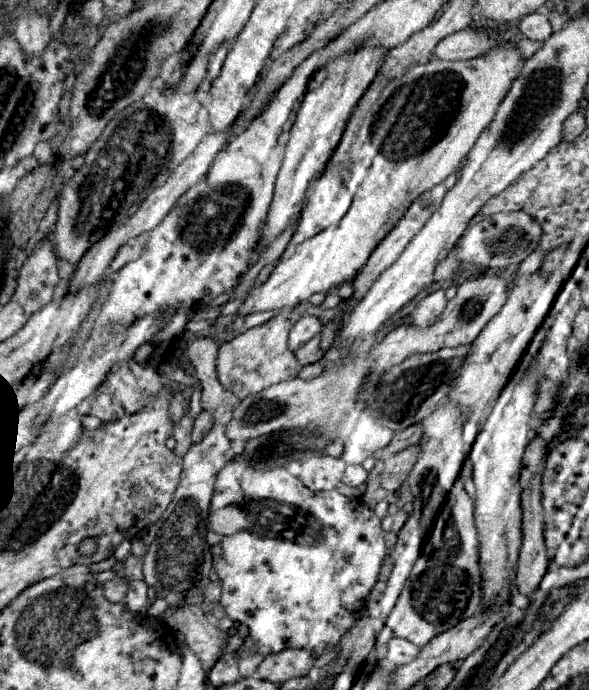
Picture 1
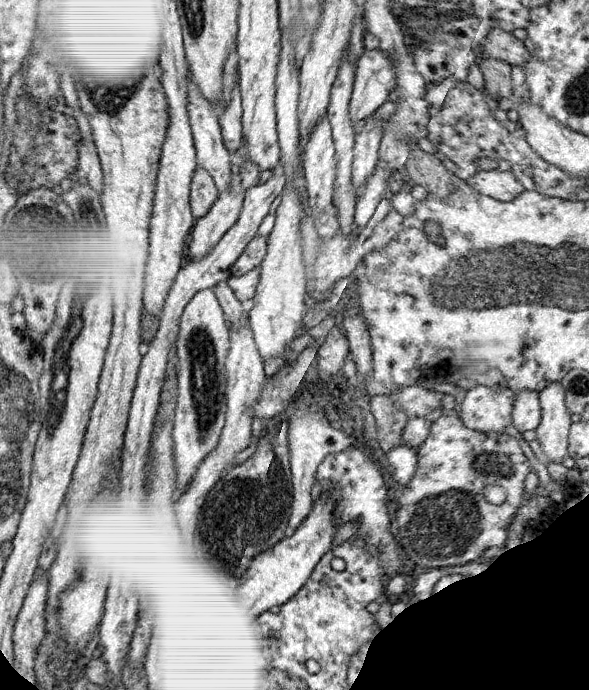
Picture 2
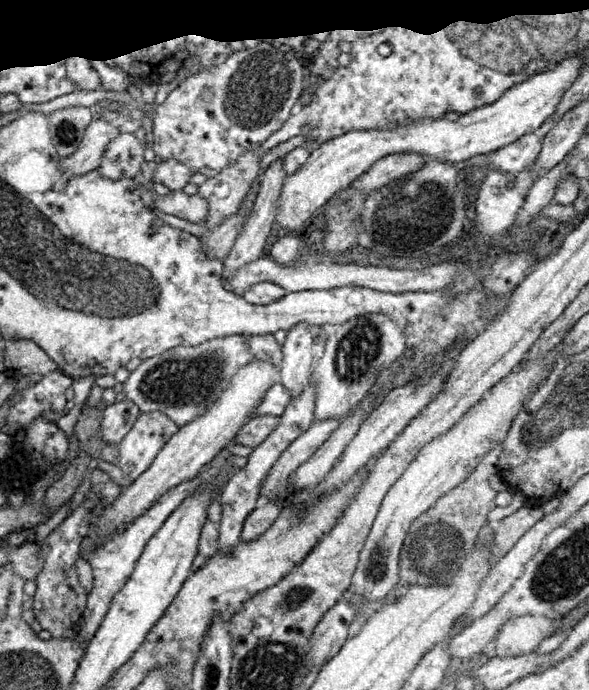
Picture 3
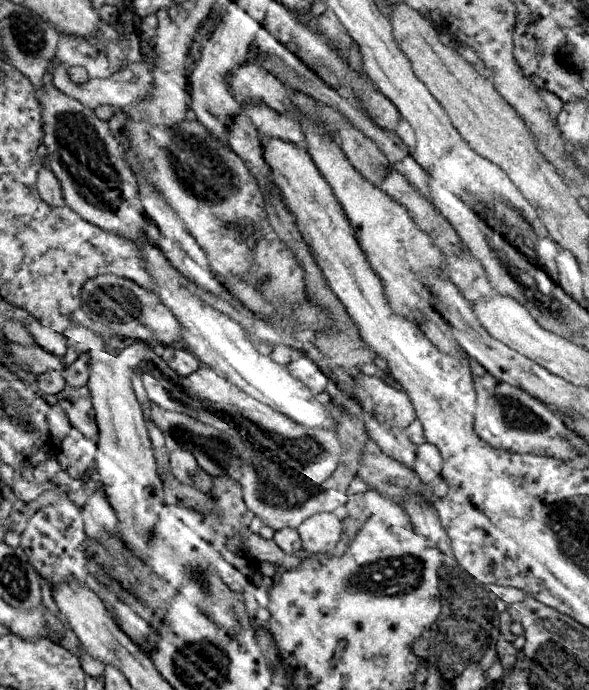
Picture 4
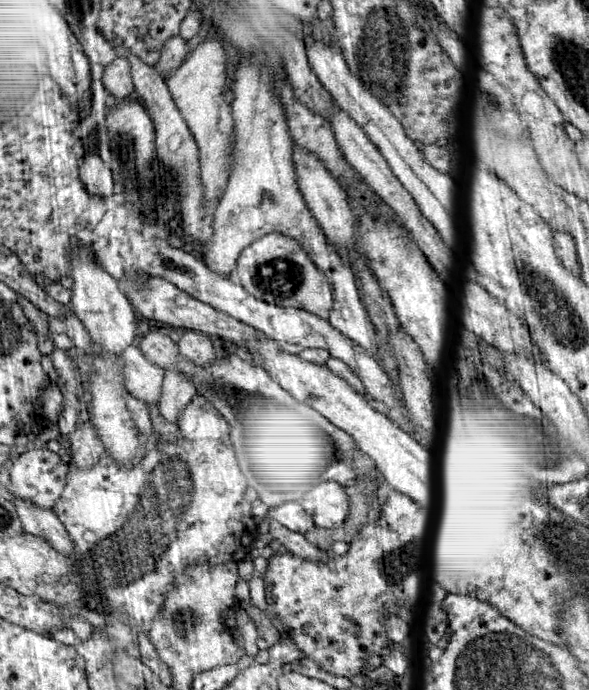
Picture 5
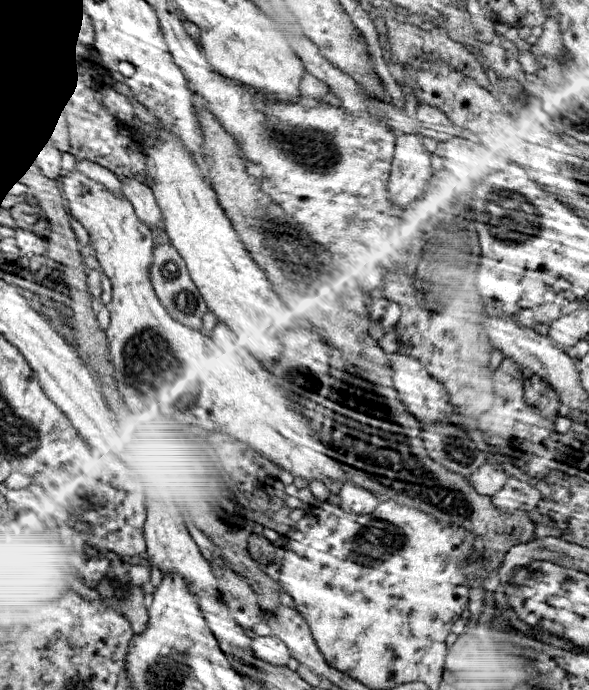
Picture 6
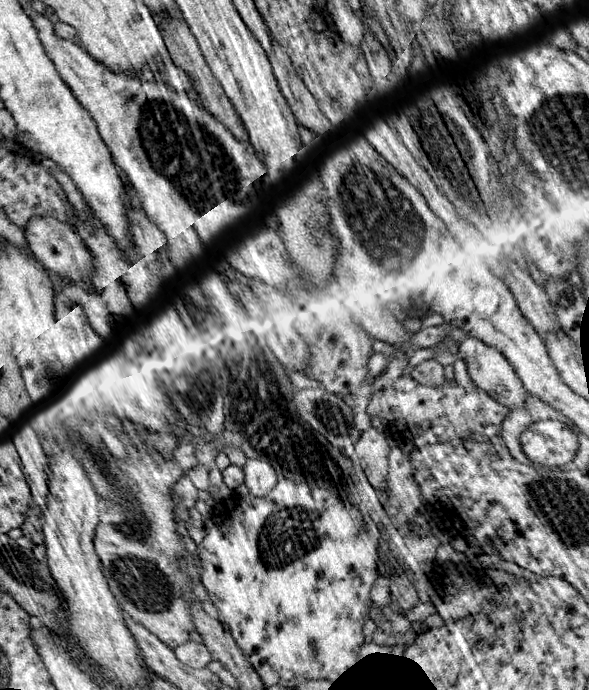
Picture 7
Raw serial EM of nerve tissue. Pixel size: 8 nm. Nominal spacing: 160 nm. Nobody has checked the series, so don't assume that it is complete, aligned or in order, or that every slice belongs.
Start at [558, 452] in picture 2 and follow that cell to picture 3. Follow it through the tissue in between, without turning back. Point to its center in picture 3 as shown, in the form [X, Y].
[86, 159]

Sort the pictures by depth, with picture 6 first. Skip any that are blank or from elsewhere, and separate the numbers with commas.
6, 7, 1, 4, 5, 3, 2

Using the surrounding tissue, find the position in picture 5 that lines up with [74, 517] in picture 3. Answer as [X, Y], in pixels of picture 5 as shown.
[394, 596]

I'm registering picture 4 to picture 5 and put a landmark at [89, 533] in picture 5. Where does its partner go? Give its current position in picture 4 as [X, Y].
[104, 581]

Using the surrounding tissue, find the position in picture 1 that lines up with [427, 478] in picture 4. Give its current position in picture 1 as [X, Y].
[189, 437]

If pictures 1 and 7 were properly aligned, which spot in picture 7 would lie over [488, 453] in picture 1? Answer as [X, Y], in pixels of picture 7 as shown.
[75, 430]

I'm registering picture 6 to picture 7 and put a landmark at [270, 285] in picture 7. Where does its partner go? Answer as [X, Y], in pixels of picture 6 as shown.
[409, 293]

